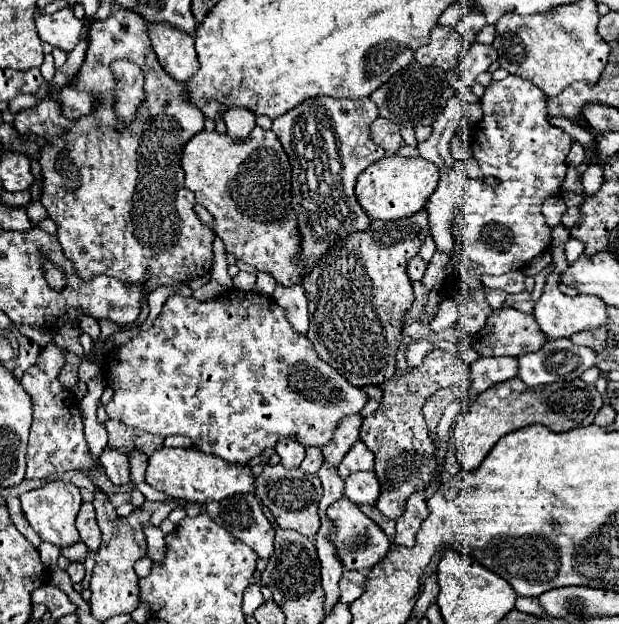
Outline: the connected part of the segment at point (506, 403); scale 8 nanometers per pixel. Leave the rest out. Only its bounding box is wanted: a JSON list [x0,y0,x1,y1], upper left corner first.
[452,377,602,469]

